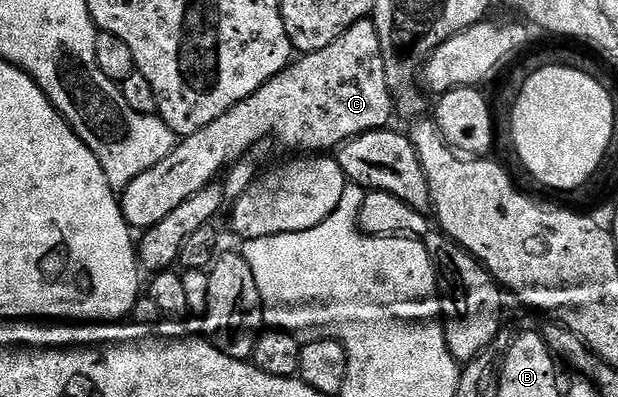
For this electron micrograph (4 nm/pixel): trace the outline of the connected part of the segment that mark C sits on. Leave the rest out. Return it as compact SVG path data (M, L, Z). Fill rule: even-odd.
M365 19L354 24L334 39L322 51L303 54L293 60L274 79L270 79L254 95L242 99L226 115L214 119L202 131L183 138L162 163L154 163L150 171L142 171L119 194L118 204L124 222L133 231L143 231L162 223L178 203L186 203L190 195L202 191L207 185L213 184L240 157L245 157L263 143L267 137L277 137L288 149L300 149L304 155L324 155L329 151L339 150L340 146L363 133L375 129L387 129L391 117L394 117L392 92L386 79L386 63L382 59L382 43L378 39L375 20Z

